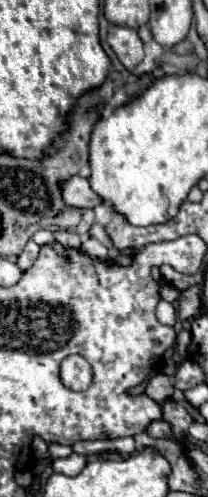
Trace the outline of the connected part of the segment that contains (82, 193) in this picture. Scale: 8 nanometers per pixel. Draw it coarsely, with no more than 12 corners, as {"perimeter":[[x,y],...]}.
{"perimeter":[[73,176],[61,184],[67,206],[95,208],[101,198],[89,180]]}

